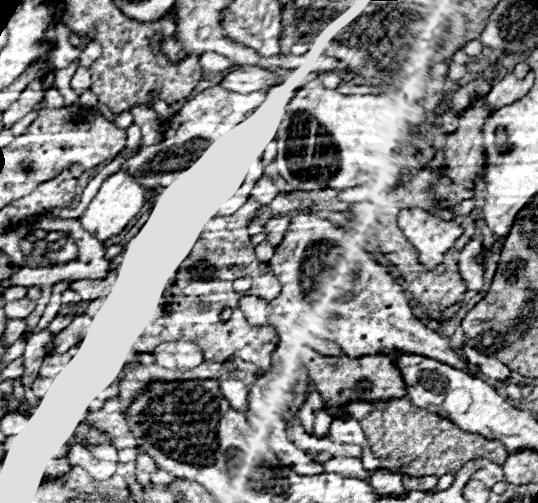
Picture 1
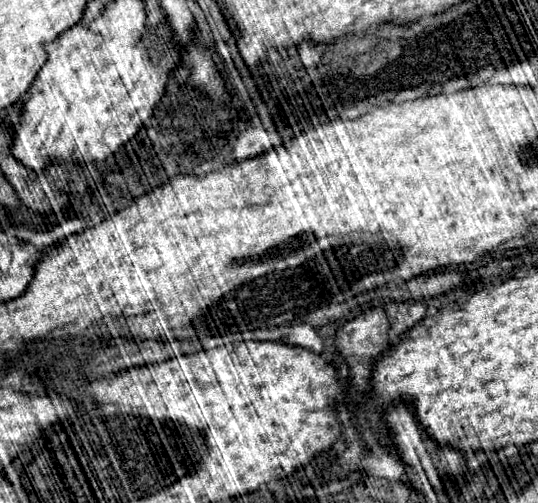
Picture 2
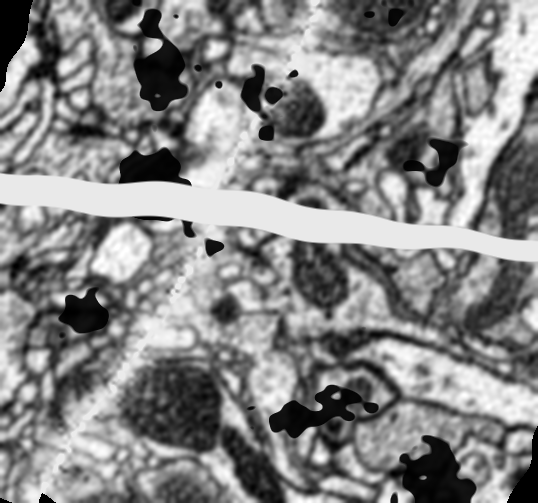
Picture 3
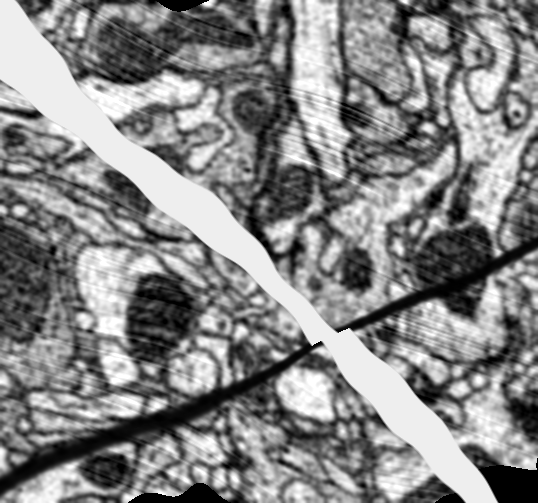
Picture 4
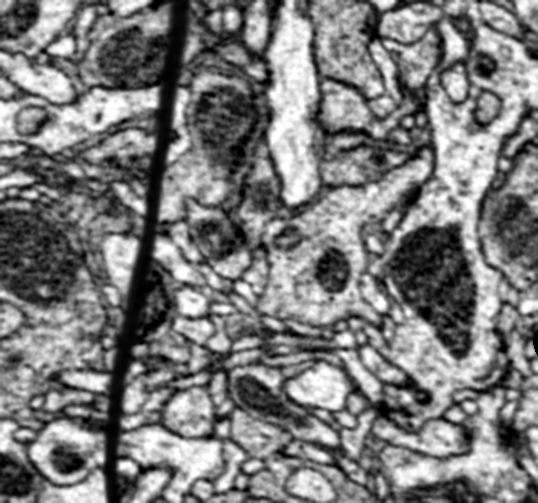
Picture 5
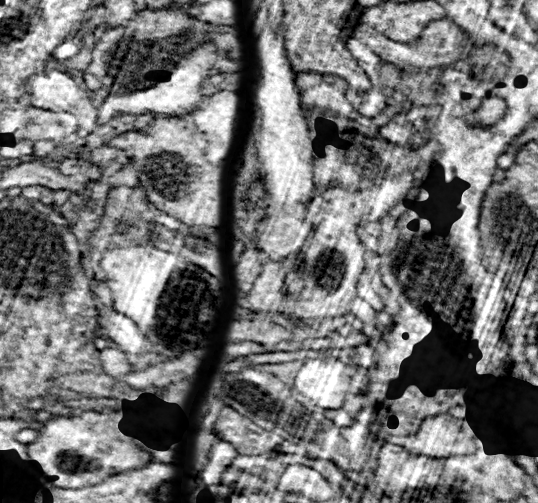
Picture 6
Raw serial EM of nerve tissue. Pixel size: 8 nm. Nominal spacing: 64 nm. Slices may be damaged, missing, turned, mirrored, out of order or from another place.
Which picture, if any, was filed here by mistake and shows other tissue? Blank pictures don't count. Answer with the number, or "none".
2

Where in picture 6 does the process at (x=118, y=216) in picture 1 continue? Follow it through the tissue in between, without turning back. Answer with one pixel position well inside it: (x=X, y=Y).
(x=329, y=382)

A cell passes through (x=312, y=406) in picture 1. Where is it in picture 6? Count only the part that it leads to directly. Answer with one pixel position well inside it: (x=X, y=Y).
(x=397, y=132)

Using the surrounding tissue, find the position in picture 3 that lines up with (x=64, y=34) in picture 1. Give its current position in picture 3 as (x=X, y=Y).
(x=58, y=60)

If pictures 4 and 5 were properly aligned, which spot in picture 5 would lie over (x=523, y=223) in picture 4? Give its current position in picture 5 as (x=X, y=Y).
(x=501, y=215)

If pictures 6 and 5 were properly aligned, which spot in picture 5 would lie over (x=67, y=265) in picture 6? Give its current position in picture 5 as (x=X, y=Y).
(x=73, y=264)

